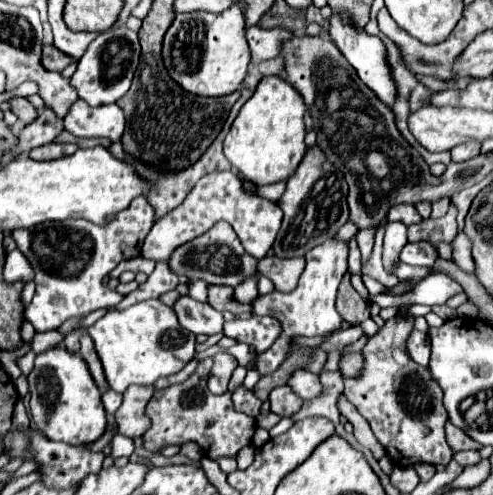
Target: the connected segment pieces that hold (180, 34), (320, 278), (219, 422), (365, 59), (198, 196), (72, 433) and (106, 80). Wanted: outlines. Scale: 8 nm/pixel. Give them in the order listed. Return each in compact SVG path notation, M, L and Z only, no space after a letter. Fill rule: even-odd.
M231 5L223 13L197 11L177 15L163 39L163 63L167 73L185 91L201 97L221 97L237 91L247 73L249 59L245 21L237 5Z
M337 237L327 239L319 247L313 247L311 251L307 251L307 255L305 255L307 265L305 265L305 271L301 273L301 279L299 279L299 285L295 291L291 291L291 293L273 291L269 295L259 295L251 303L253 315L273 315L283 323L281 337L273 343L271 349L267 349L265 353L261 353L257 357L255 367L259 369L261 375L275 371L285 361L293 335L317 337L317 335L329 335L329 333L335 333L337 329L341 329L343 319L335 311L335 295L337 295L337 287L339 287L343 275L349 269L347 257L349 257L349 241L341 241Z
M203 359L197 371L187 381L155 391L145 409L147 417L151 419L151 429L147 429L147 433L143 433L141 437L145 449L157 453L169 445L183 445L193 441L203 449L207 457L217 461L219 457L235 457L241 447L251 445L257 427L255 417L241 413L233 407L231 391L223 395L213 395L207 389L209 365L209 359Z
M333 13L331 15L331 23L329 23L329 35L331 39L337 43L337 47L341 49L341 53L347 57L347 61L351 61L351 67L357 71L359 79L389 107L393 107L393 103L397 101L397 83L393 79L393 73L387 65L387 49L385 43L377 37L377 35L369 35L365 29L359 29L355 25L355 21L351 21L351 15L347 19L343 19L341 13Z
M215 171L205 175L177 209L169 211L165 217L155 221L153 229L149 231L143 243L141 257L167 263L171 259L171 253L175 253L179 245L185 245L187 241L193 241L195 237L207 233L217 221L227 221L235 229L245 251L257 259L263 259L277 237L277 231L281 227L281 217L283 213L277 203L261 195L247 193L243 189L243 183L237 179L233 171Z
M63 345L51 347L35 357L35 367L27 375L31 413L35 425L51 439L65 441L69 445L83 445L97 441L105 427L105 409L101 403L101 391L97 389L87 363L79 353L65 349Z
M127 27L103 31L95 41L89 43L85 55L79 59L77 71L71 77L71 87L75 87L79 99L87 101L93 107L111 105L117 99L121 99L131 87L133 73L139 65L139 55L141 55L141 47L135 31Z

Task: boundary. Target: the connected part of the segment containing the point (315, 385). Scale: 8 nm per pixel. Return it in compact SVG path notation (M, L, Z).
M295 369L289 375L287 385L301 397L301 399L311 399L315 395L321 393L321 383L317 379L315 373L307 371L307 369Z

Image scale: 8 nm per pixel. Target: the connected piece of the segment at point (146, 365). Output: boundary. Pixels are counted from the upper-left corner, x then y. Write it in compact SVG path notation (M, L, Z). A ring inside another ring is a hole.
M147 299L141 301L125 311L109 311L107 315L103 315L95 325L89 327L89 335L95 343L97 355L103 363L105 369L105 377L111 389L115 389L117 393L123 393L129 385L153 385L159 377L169 377L179 373L195 355L195 335L193 333L185 333L179 325L179 321L175 319L175 311L167 305L163 305L157 299Z

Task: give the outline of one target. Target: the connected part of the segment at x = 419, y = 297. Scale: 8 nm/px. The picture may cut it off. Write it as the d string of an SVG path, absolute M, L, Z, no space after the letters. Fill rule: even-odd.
M433 273L431 277L425 277L413 291L403 295L379 294L371 296L373 303L381 308L397 306L409 306L412 304L443 305L449 297L461 291L461 285L453 279L449 279L443 273Z

